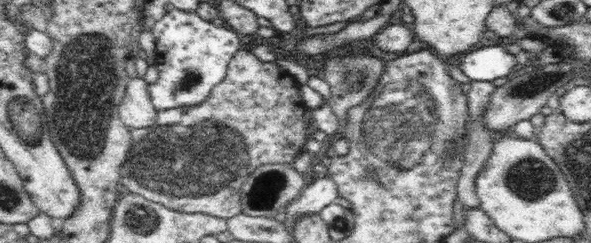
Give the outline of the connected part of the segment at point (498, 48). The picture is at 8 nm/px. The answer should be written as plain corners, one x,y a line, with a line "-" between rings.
503,45
485,46
468,51
463,53
459,60
460,70
472,81
493,81
495,78
508,77
516,64
516,57
506,51

